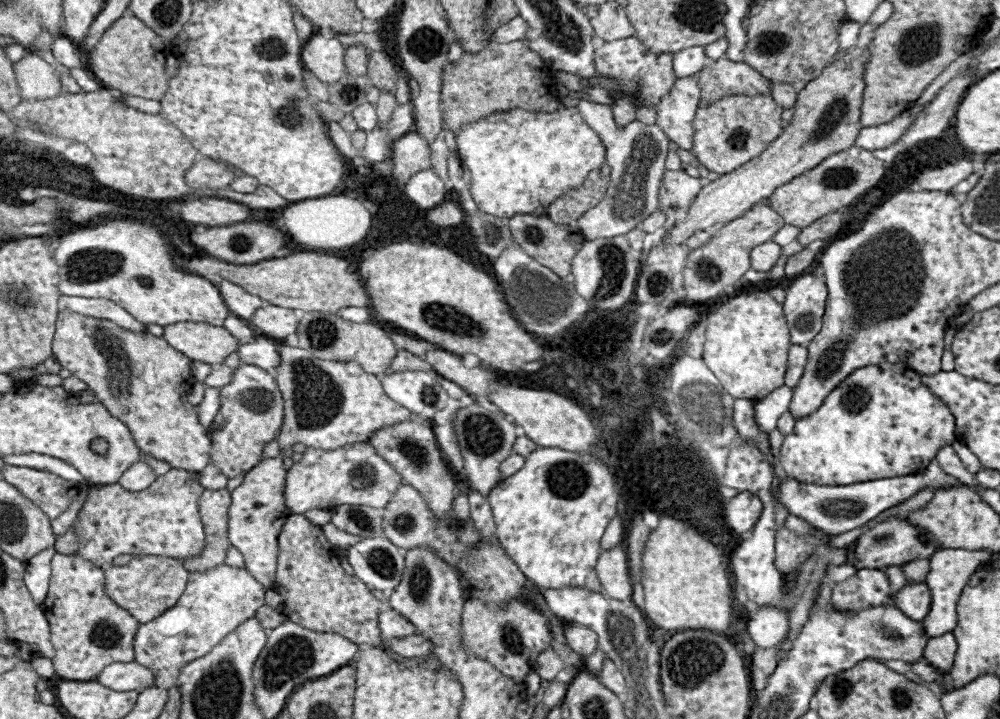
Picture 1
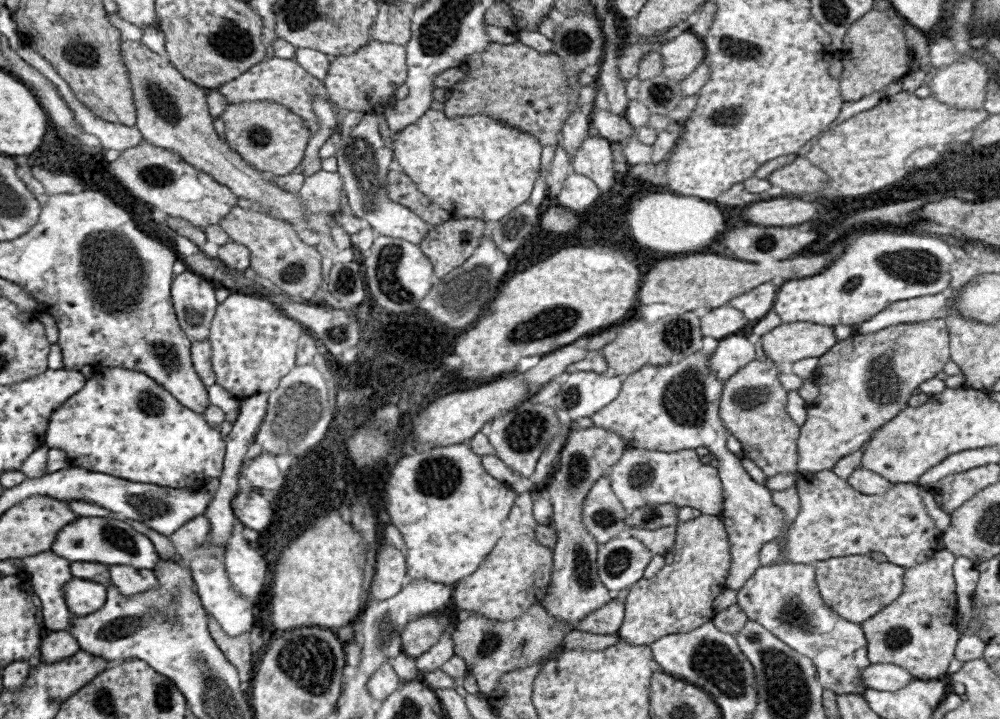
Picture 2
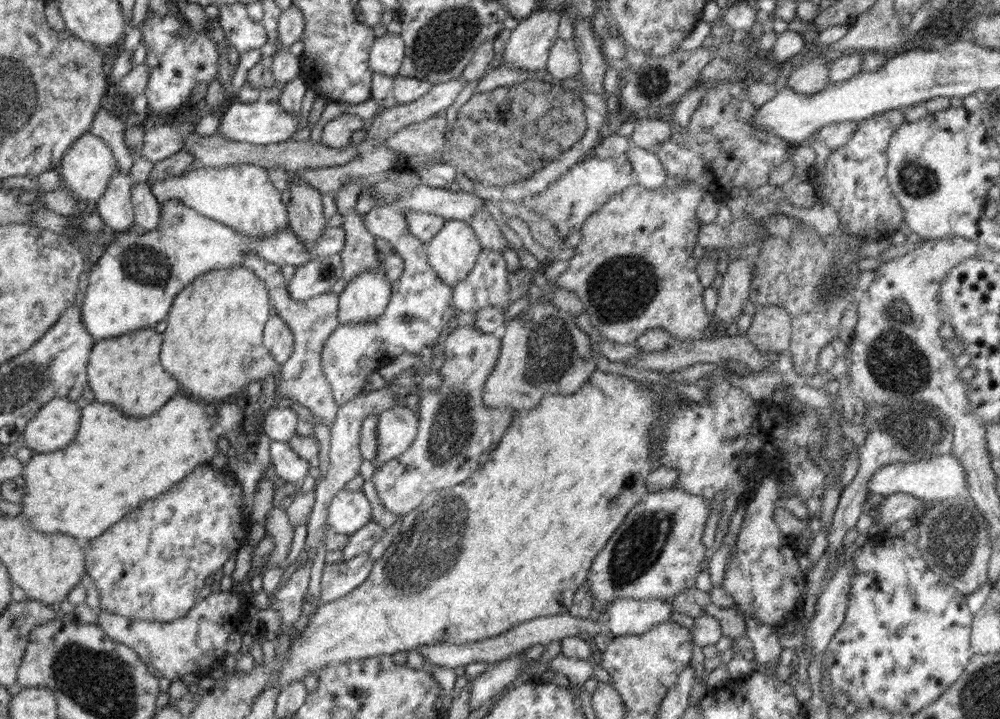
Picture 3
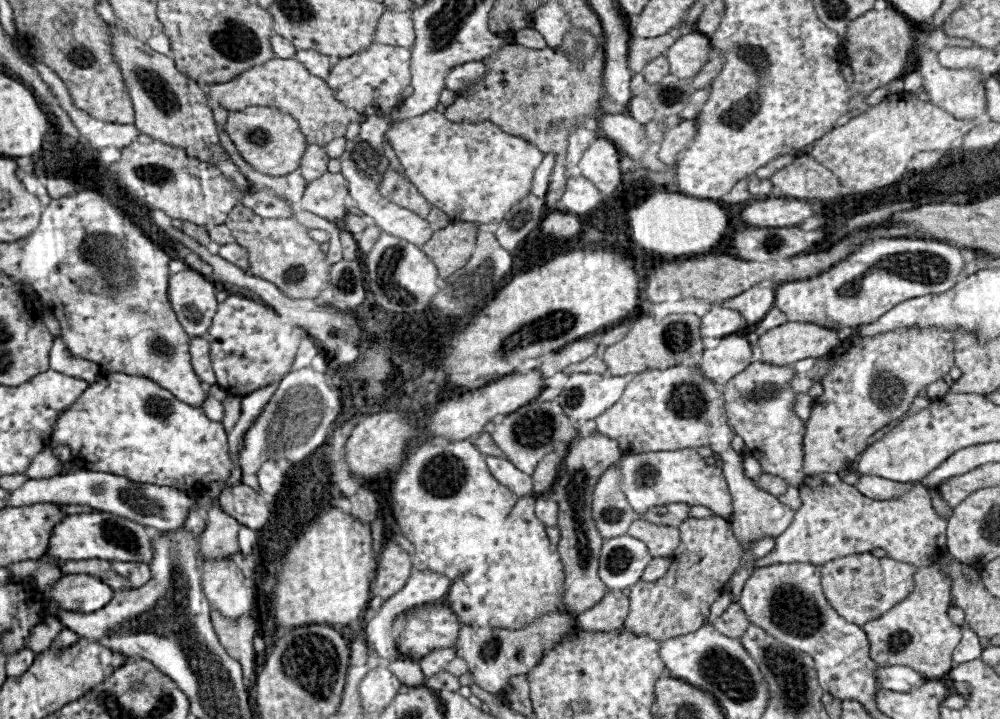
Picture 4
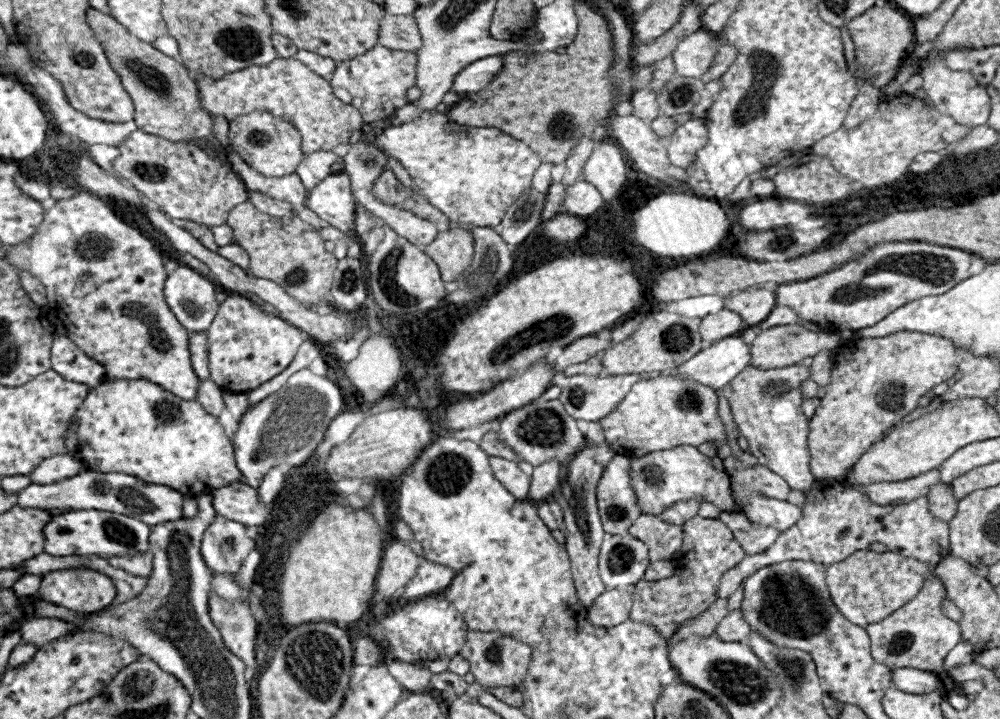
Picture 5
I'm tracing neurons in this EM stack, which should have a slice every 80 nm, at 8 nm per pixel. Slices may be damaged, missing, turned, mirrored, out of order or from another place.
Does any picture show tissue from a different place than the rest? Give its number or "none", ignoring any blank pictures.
3

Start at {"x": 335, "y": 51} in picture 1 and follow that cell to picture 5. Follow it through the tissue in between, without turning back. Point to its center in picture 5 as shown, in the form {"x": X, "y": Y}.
{"x": 692, "y": 58}

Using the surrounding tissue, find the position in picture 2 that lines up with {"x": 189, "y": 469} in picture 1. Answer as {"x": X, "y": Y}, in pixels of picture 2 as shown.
{"x": 810, "y": 469}

